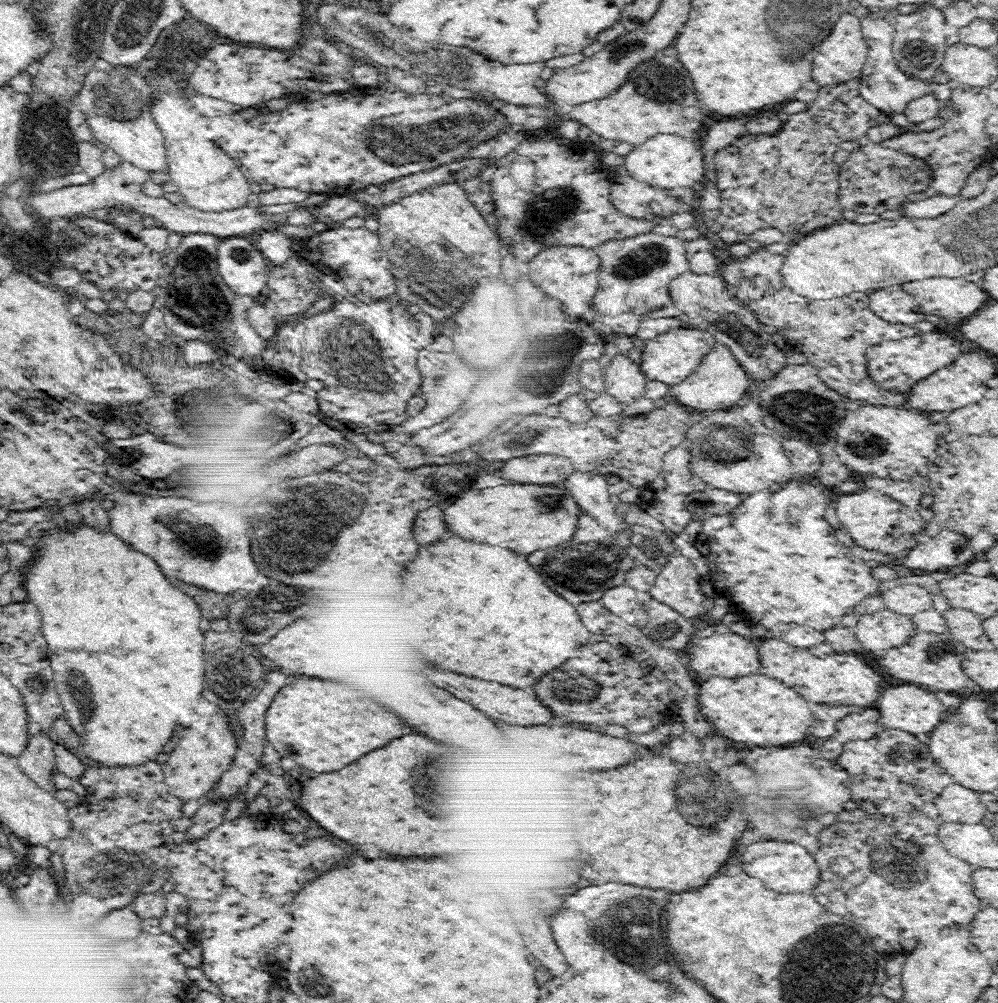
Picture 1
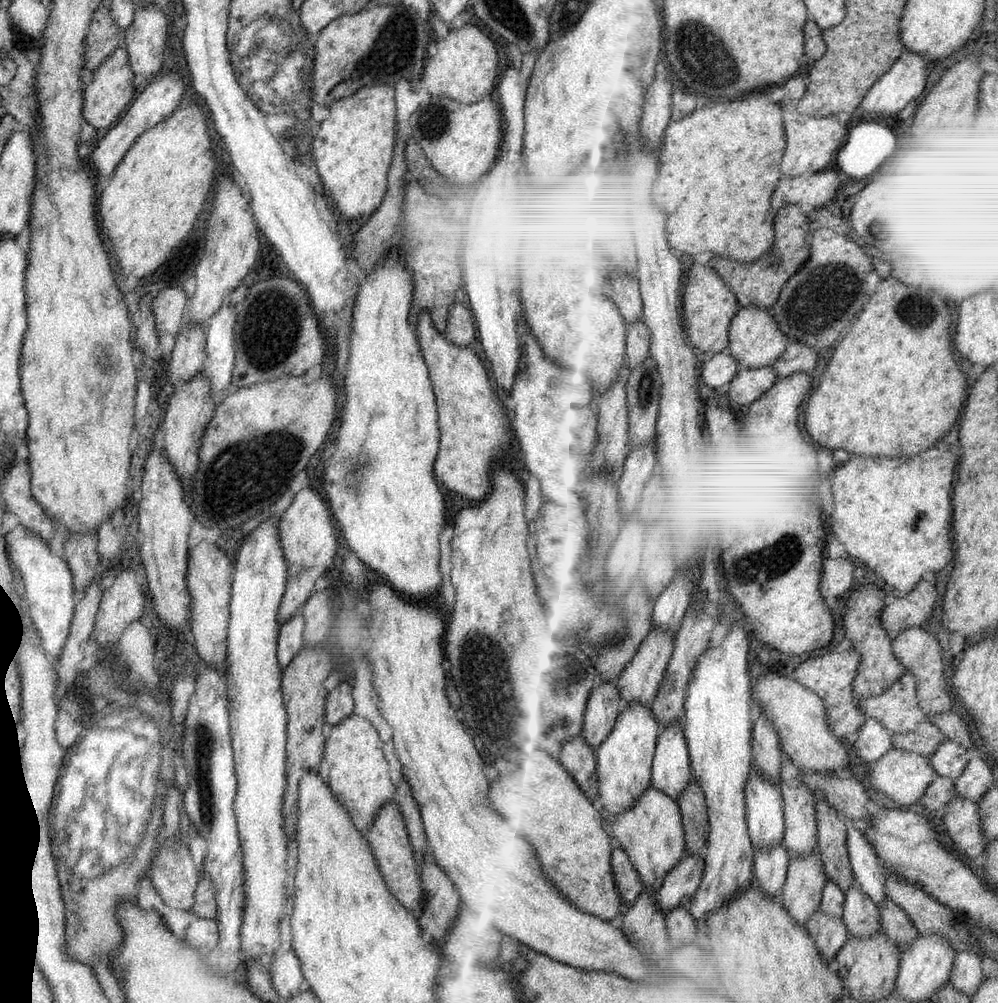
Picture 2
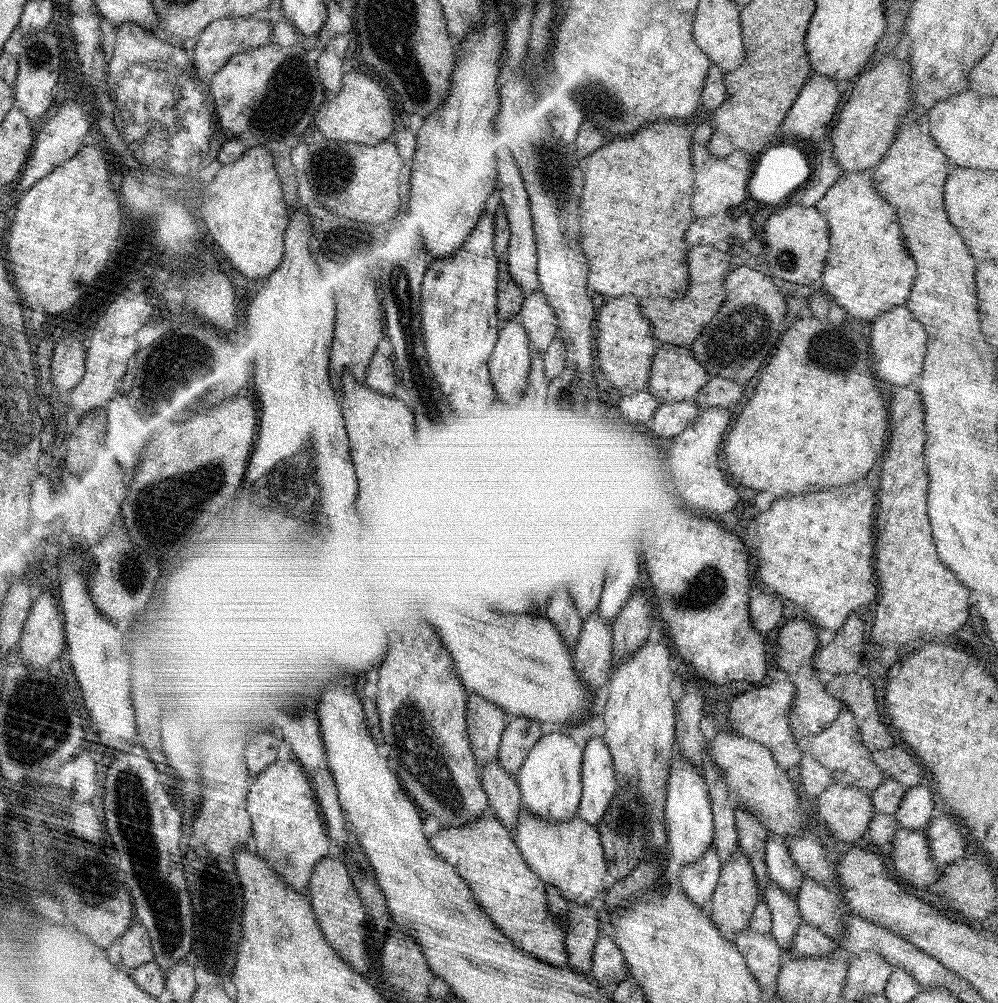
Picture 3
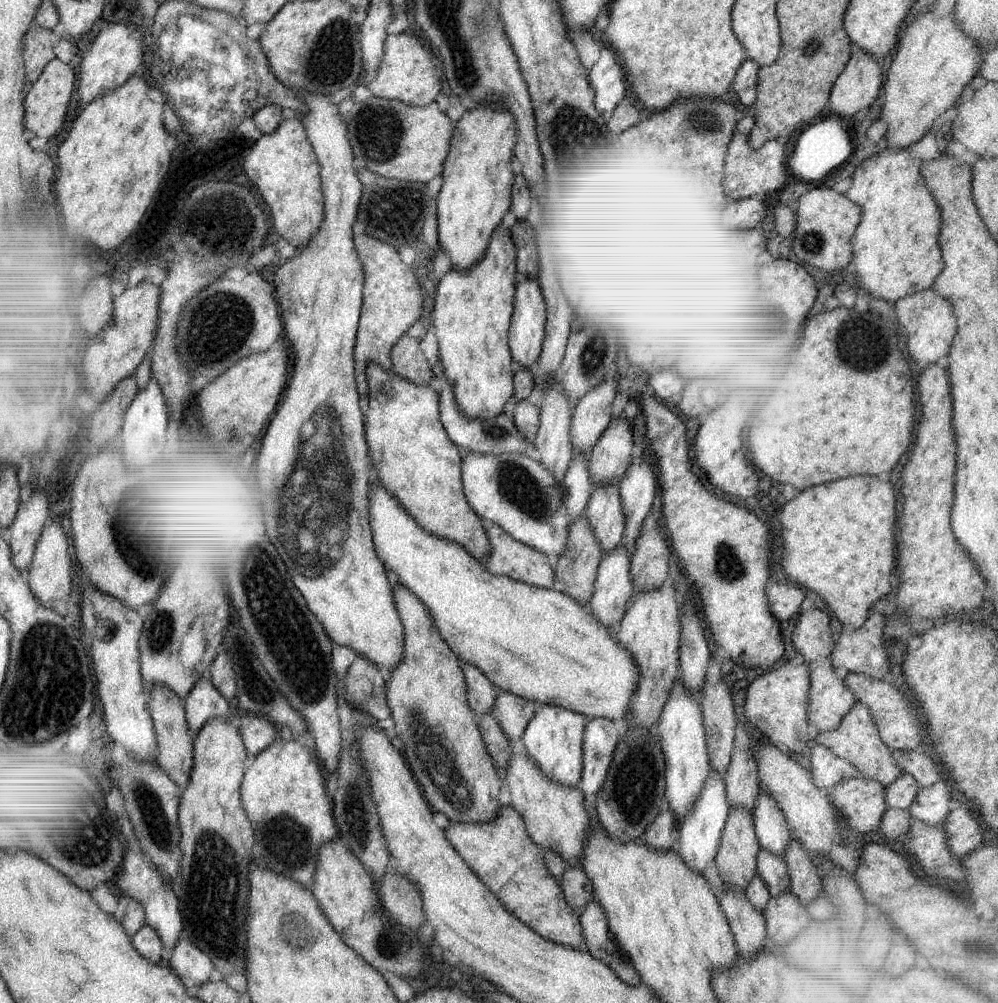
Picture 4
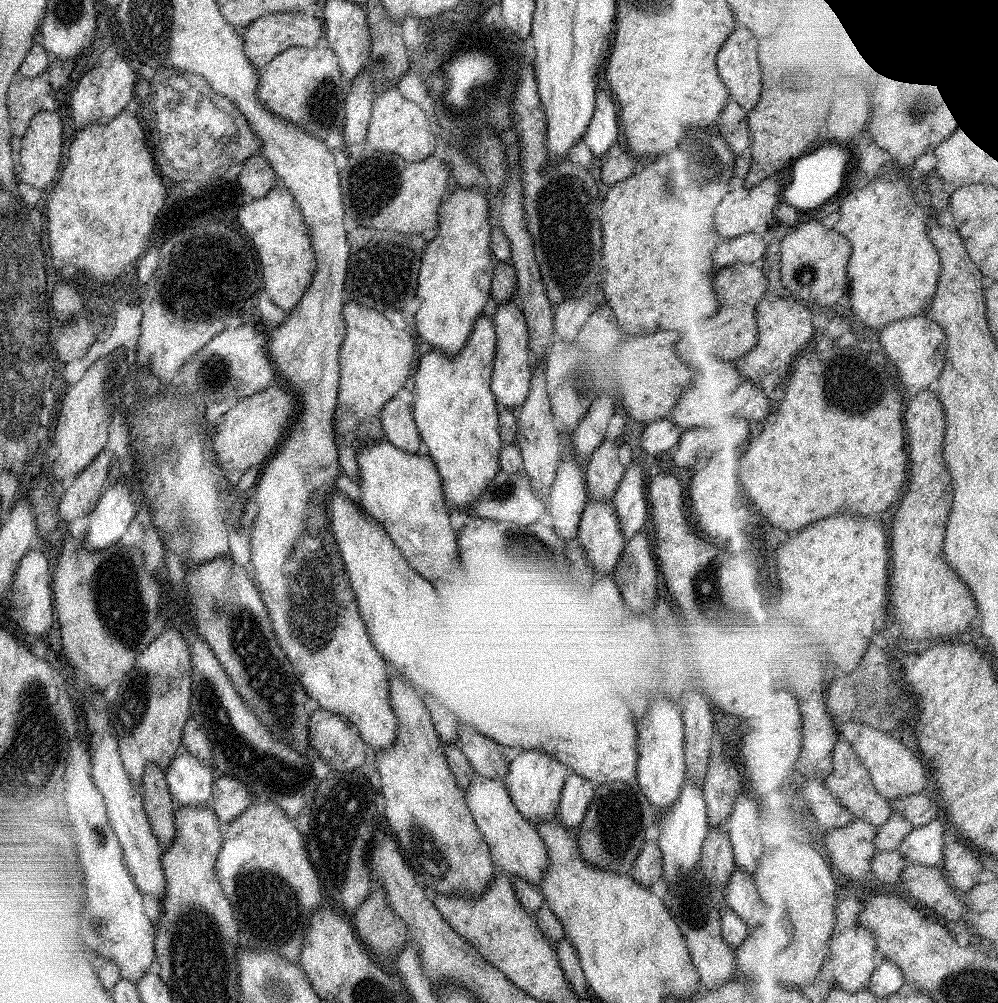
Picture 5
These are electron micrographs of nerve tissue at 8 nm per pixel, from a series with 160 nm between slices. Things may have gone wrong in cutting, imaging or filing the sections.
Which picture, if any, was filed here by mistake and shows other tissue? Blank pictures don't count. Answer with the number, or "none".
1

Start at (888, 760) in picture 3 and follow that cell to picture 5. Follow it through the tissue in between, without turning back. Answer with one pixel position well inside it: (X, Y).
(919, 809)

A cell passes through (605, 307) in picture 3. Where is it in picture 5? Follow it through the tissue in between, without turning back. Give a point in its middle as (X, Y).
(650, 378)

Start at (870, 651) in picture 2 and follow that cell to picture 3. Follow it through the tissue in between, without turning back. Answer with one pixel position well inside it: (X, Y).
(814, 711)

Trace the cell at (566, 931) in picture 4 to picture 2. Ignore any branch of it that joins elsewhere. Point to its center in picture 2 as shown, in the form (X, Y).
(570, 834)

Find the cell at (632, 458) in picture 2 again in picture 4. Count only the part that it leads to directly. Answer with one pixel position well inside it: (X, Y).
(594, 413)

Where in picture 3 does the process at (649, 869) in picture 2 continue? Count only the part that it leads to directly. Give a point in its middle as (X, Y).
(569, 855)

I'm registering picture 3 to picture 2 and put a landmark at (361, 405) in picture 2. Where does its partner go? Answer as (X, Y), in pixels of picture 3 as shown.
(276, 445)

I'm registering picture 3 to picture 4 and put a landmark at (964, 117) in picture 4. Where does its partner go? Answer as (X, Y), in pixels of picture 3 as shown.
(935, 121)

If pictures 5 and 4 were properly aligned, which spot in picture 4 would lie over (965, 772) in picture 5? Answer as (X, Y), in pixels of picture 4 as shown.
(987, 732)

